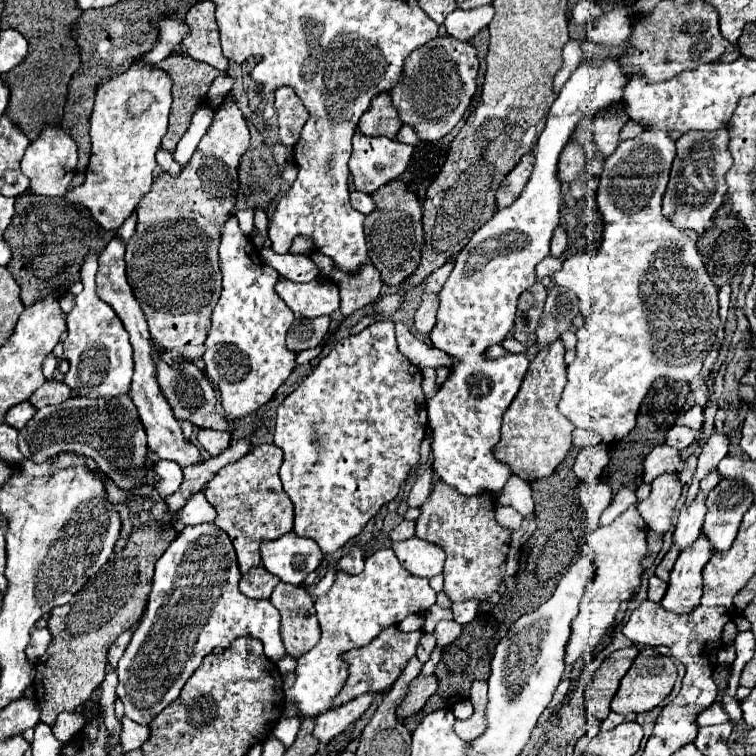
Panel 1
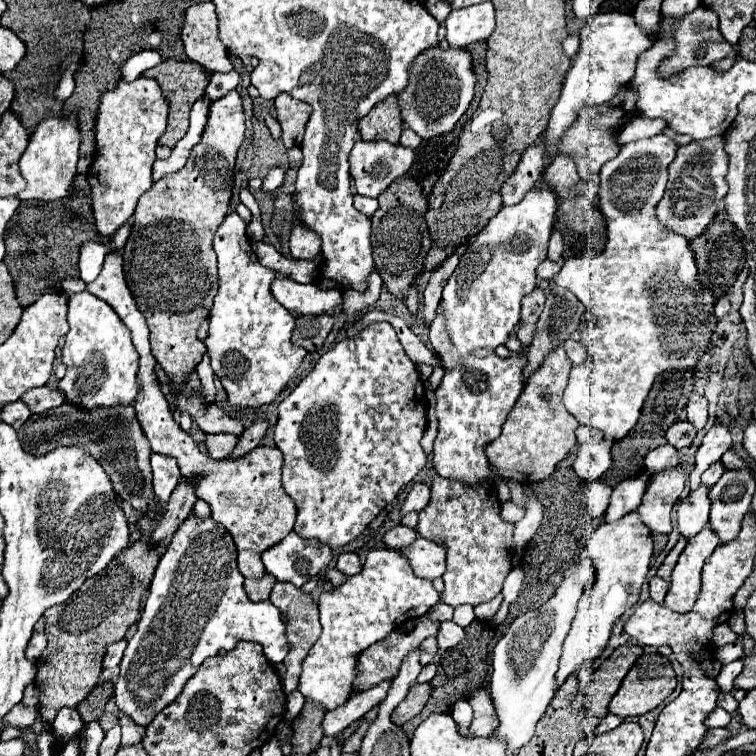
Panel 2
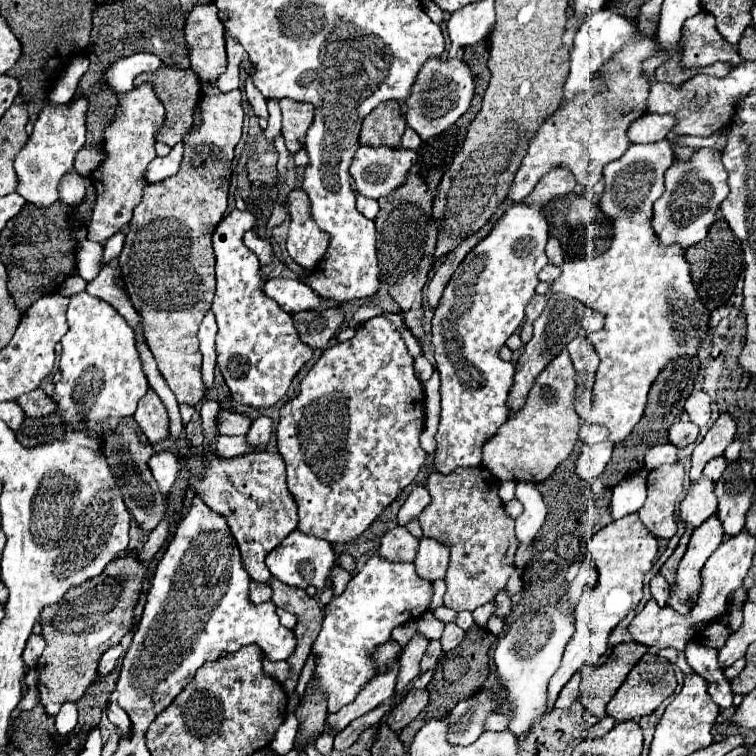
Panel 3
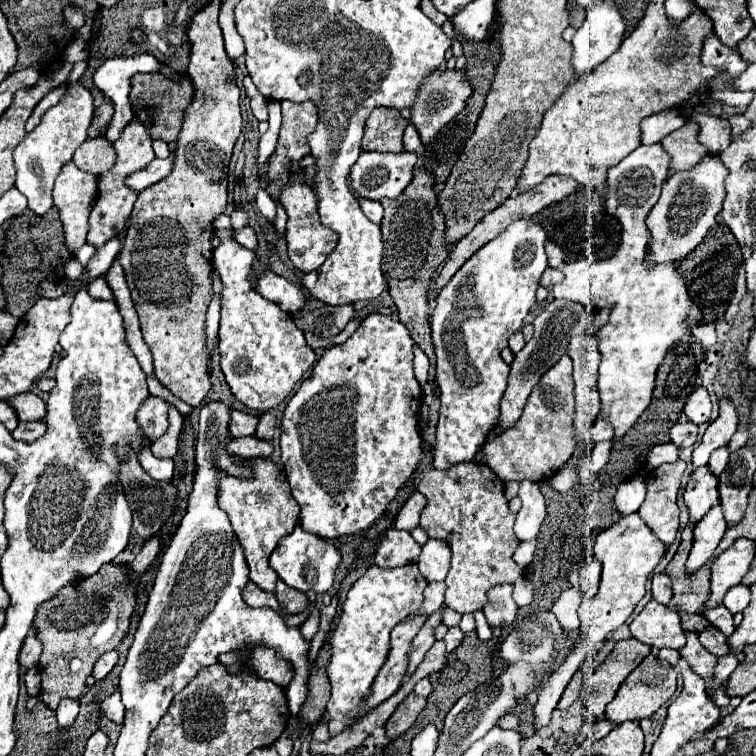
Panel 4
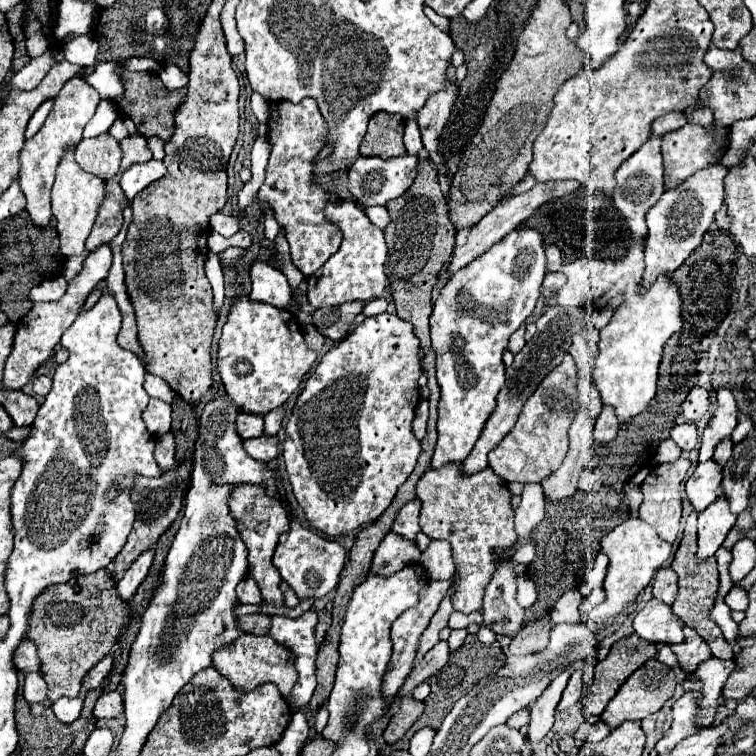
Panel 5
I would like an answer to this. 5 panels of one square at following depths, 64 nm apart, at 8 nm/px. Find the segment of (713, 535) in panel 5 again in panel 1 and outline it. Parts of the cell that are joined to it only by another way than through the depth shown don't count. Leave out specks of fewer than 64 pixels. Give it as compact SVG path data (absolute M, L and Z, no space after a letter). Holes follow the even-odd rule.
M700 534L698 540L684 548L678 556L670 580L666 596L662 598L662 606L676 614L692 612L702 596L702 568L712 556L710 540Z

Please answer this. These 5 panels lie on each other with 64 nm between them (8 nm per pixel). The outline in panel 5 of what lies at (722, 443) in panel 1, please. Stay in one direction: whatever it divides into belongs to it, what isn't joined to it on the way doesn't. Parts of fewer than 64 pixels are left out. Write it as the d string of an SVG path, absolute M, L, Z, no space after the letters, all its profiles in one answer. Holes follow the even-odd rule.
M716 388L716 410L702 434L702 448L700 448L700 462L712 458L714 448L722 438L728 438L736 428L738 420L738 406L728 388Z

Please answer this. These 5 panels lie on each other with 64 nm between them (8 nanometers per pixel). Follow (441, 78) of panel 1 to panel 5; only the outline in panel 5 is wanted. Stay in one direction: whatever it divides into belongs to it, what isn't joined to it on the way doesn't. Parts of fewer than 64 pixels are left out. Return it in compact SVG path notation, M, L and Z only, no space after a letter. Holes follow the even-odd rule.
M454 86L454 90L444 90L438 94L430 96L430 102L426 102L426 106L418 112L418 126L422 132L422 140L424 140L424 148L430 154L430 160L436 164L440 176L448 174L448 166L446 166L446 158L444 154L438 152L438 138L440 132L450 116L450 110L454 108L454 98L458 96L458 88Z

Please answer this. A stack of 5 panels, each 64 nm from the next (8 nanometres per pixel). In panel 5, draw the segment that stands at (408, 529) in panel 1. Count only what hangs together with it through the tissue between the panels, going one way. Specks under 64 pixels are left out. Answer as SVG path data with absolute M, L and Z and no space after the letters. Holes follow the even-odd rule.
M388 532L372 558L370 572L376 576L390 576L390 574L394 574L394 572L402 570L404 566L414 564L418 560L420 560L418 546Z

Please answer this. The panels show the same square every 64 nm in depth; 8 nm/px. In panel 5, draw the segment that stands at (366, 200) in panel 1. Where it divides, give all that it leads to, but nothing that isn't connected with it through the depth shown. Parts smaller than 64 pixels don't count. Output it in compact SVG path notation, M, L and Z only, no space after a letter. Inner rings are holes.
M372 206L372 208L364 208L364 214L370 218L370 222L374 226L378 226L380 230L384 230L390 224L390 216L388 210L384 206Z

